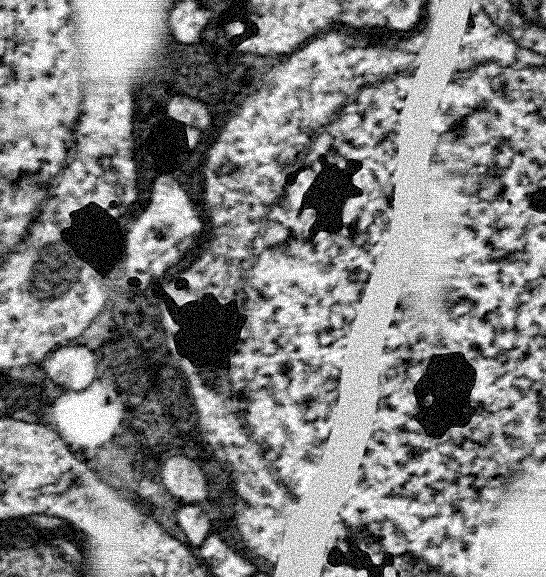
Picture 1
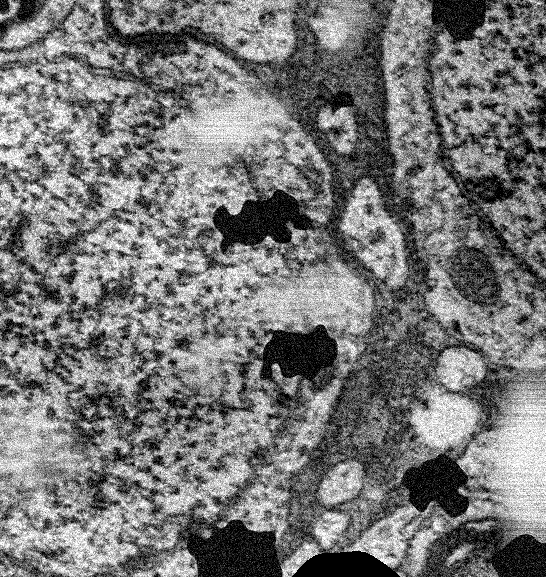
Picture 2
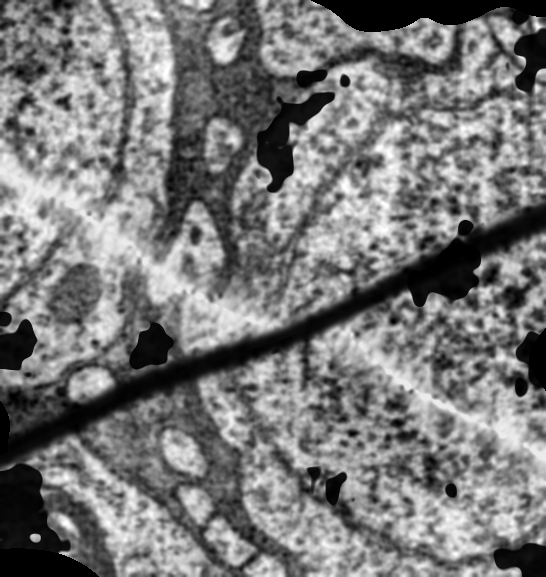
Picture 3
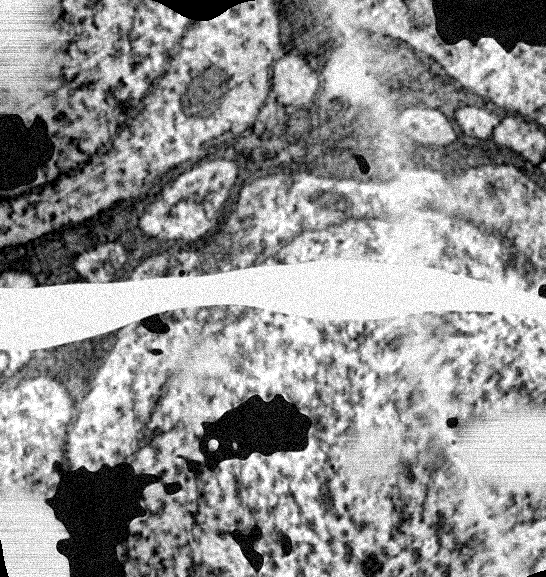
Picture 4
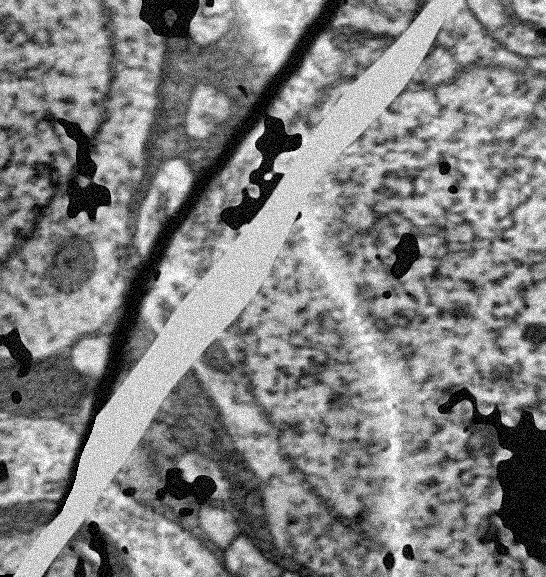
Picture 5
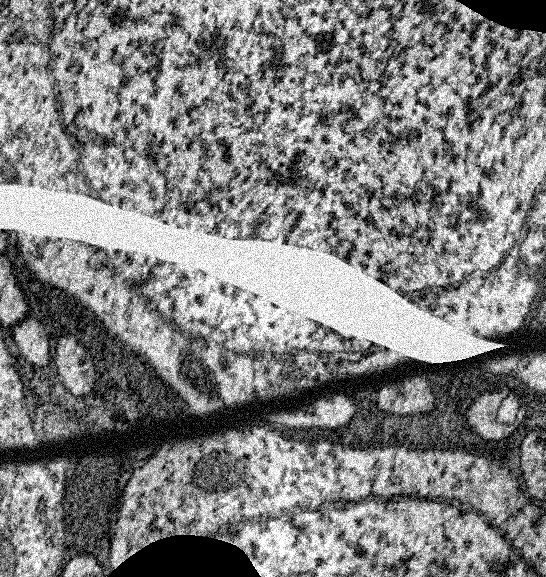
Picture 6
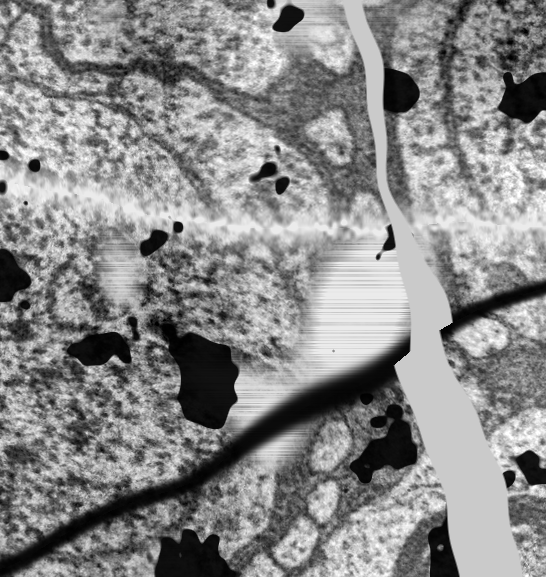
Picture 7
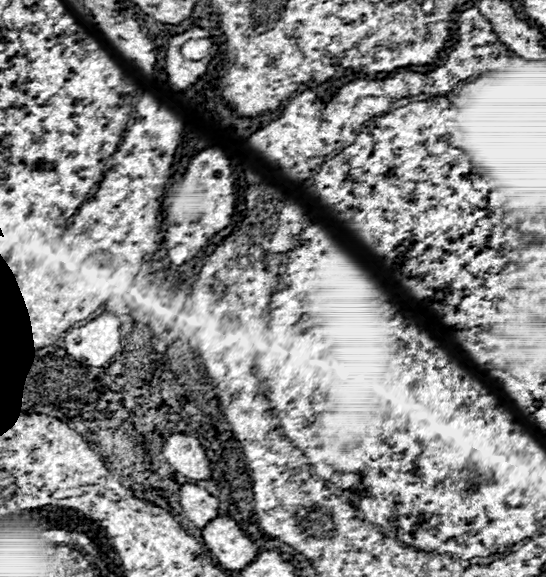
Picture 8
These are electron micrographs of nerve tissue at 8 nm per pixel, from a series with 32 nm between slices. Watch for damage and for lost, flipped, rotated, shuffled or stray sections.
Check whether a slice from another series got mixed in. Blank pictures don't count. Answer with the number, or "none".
none

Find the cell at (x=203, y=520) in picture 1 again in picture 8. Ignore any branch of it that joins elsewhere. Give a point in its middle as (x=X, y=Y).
(x=200, y=507)

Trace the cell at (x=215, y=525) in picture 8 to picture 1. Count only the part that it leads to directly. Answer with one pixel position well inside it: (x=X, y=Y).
(x=217, y=559)

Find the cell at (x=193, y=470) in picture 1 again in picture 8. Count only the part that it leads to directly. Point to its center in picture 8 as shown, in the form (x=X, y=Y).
(x=186, y=456)

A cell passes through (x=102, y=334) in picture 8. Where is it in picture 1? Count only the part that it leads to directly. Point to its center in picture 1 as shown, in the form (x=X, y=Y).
(x=73, y=368)

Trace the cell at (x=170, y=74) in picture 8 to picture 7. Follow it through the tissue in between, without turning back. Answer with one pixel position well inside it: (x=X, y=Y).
(x=339, y=60)

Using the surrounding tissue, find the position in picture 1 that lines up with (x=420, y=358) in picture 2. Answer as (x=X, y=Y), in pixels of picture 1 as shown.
(x=112, y=355)

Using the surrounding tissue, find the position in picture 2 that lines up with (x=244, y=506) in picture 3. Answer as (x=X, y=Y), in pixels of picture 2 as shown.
(x=284, y=529)

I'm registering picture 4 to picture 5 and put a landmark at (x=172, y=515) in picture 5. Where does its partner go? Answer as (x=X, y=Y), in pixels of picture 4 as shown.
(x=450, y=82)

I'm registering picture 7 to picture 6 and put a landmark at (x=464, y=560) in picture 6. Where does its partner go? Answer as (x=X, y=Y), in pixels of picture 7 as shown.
(x=501, y=36)

